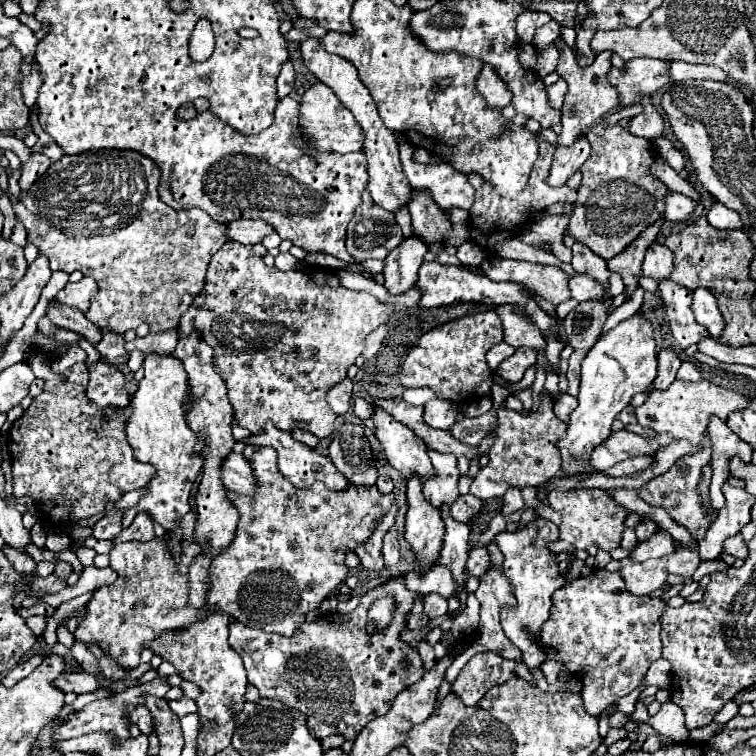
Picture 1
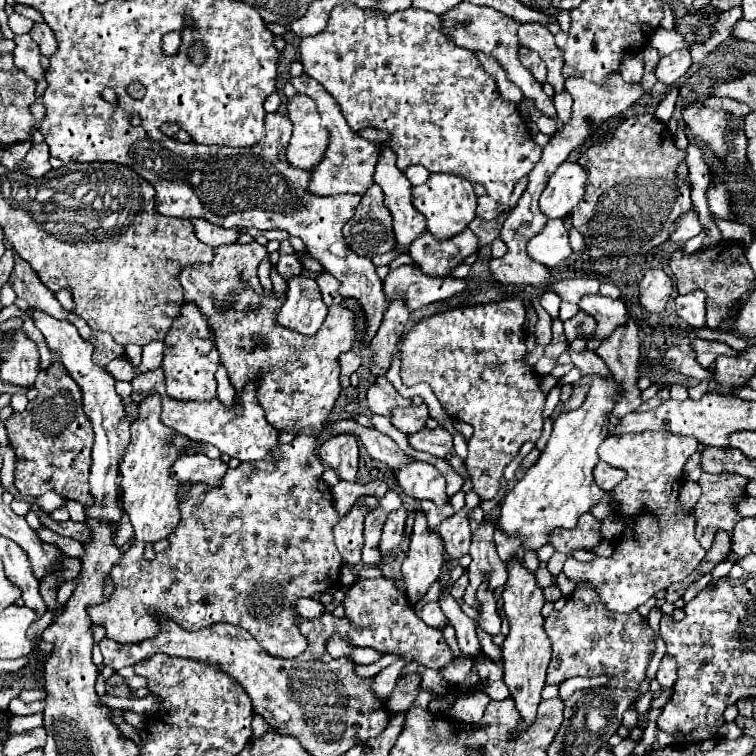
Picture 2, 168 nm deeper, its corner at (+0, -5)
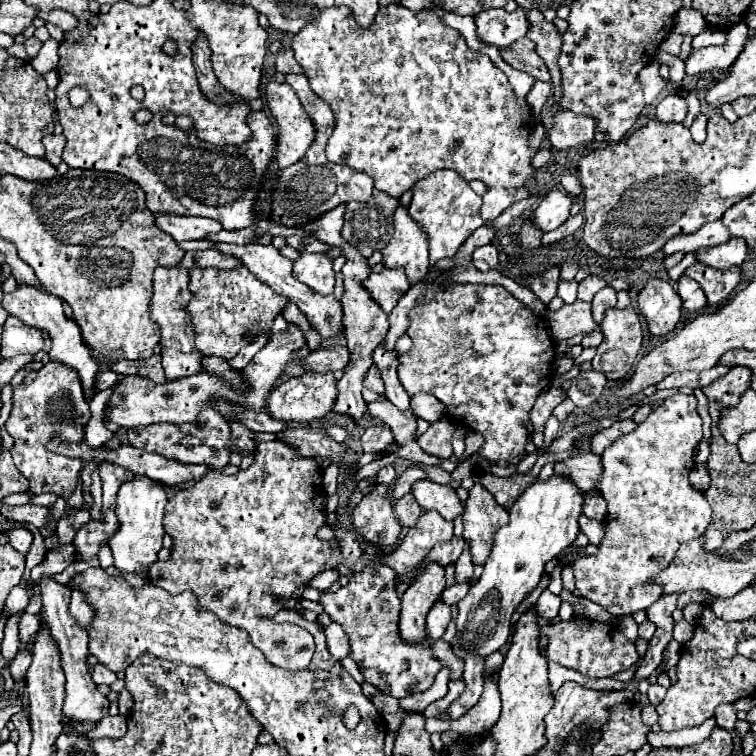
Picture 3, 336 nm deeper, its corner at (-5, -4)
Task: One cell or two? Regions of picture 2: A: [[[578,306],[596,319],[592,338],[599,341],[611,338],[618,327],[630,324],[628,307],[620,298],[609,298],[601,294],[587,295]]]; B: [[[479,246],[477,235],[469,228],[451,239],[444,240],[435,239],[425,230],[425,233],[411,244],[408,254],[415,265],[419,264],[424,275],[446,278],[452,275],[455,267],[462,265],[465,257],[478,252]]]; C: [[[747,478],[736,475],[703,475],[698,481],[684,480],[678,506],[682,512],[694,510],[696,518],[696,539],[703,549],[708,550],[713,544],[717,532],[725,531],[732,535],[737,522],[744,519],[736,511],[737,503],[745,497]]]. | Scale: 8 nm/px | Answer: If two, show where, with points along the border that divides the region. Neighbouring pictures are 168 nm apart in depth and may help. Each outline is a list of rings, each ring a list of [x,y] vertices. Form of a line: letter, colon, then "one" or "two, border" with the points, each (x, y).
A: one
B: one
C: two, border (698, 481), (701, 494), (693, 506), (694, 509)

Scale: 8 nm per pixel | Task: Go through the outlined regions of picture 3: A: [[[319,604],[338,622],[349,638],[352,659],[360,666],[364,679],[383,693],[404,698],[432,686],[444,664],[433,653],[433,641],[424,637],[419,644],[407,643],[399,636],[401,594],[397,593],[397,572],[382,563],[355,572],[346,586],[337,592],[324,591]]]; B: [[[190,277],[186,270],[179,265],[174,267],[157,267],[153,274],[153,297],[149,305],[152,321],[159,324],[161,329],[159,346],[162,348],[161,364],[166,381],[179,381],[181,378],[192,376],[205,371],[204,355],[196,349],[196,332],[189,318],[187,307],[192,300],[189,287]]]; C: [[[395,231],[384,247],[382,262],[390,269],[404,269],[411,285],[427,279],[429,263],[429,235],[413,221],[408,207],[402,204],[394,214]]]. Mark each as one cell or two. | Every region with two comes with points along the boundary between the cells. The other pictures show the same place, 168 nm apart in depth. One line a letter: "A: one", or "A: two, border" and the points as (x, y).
A: one
B: one
C: one

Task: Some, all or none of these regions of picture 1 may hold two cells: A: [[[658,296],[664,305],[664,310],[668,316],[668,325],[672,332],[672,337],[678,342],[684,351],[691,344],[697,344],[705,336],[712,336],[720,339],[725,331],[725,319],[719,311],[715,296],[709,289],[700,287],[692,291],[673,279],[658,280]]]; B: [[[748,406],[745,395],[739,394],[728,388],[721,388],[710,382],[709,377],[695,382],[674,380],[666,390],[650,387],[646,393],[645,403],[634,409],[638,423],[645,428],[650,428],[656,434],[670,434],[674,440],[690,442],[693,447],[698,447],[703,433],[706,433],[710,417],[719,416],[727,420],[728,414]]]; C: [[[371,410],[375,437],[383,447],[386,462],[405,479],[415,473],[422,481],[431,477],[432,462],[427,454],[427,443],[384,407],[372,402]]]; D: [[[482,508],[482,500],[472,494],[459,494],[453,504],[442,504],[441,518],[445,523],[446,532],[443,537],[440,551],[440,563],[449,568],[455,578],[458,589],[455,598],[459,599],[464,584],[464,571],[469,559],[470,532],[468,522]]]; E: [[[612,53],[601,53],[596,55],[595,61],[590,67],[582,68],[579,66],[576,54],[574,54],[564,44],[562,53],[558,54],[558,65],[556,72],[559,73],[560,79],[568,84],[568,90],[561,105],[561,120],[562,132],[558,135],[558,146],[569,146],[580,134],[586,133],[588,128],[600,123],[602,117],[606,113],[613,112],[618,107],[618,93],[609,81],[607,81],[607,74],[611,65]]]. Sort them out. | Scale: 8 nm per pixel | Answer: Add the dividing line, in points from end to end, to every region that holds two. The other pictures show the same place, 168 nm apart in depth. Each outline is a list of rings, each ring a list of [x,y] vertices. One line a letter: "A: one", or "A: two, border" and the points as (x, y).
A: two, border (693, 291), (690, 309), (696, 321), (708, 334)
B: one
C: one
D: two, border (450, 505), (450, 513), (456, 519), (467, 522)
E: one

